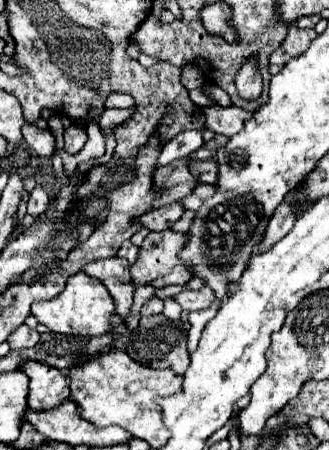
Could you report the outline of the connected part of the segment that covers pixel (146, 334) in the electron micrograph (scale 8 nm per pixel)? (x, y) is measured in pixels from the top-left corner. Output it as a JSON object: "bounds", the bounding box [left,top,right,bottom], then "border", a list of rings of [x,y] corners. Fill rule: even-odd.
{"bounds":[127,314,189,374],"border":[[[163,314],[143,316],[139,320],[139,326],[131,332],[127,354],[149,368],[173,368],[177,374],[183,374],[189,366],[189,354],[187,354],[187,332],[183,330],[179,320],[169,320]]]}

